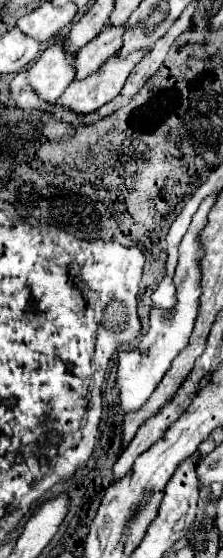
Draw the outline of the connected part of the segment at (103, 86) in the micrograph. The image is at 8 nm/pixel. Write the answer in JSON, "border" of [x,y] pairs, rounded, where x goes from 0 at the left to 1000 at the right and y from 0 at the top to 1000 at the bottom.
{"border":[[[601,93],[574,104],[538,108],[529,97],[502,100],[457,129],[404,136],[404,143],[323,147],[296,165],[260,176],[251,190],[278,190],[332,204],[404,204],[448,190],[511,179],[565,151],[565,140],[601,125],[601,118],[637,108],[637,93]]]}

